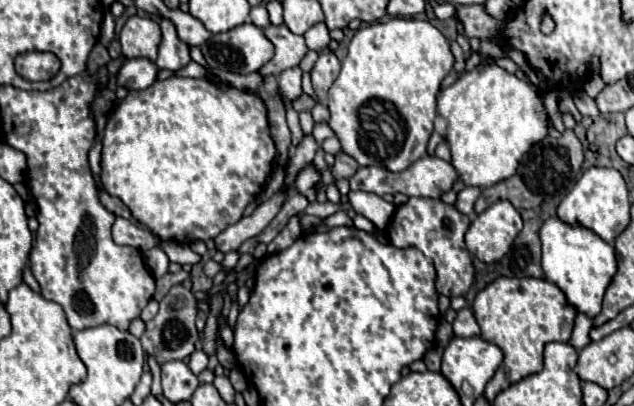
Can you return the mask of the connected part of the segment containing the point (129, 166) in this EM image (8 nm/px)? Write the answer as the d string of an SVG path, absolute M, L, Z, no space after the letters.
M170 76L144 90L128 92L108 118L102 140L100 182L110 196L120 198L130 208L132 218L160 240L206 242L242 218L244 208L270 176L274 156L276 148L268 130L266 106L258 94L214 84L206 78Z

